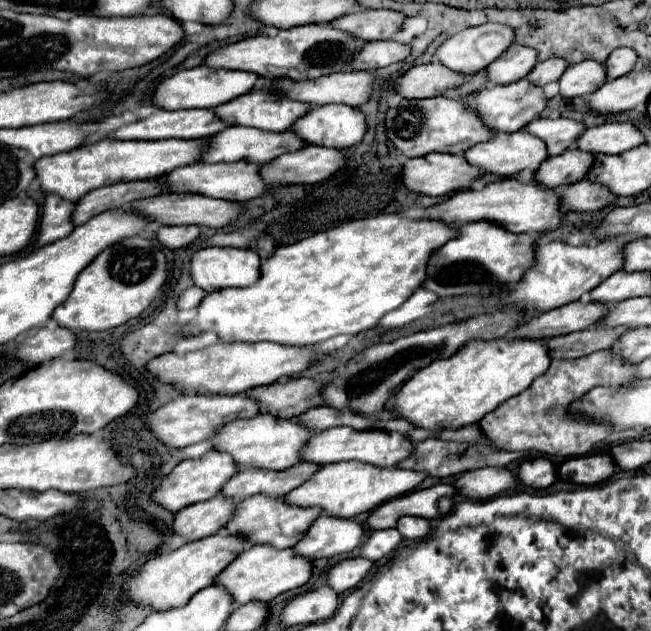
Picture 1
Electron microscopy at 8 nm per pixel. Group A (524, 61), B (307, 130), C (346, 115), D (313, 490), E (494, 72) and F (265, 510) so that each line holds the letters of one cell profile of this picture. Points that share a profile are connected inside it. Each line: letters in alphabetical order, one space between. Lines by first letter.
A E
B C
D
F

